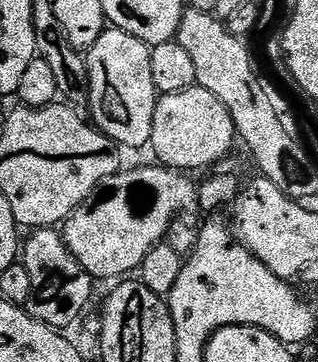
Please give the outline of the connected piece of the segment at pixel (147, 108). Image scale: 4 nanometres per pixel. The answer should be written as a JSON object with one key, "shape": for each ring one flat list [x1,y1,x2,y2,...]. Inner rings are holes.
{"shape":[[106,28,102,36,86,51,88,63,88,89,87,109,92,110,91,121,97,130,101,130,108,138,116,143,117,147,144,146,152,141,154,128,154,108,158,97,154,88,154,80,150,73,150,48,138,36,130,36,130,32,122,32,115,28]]}

